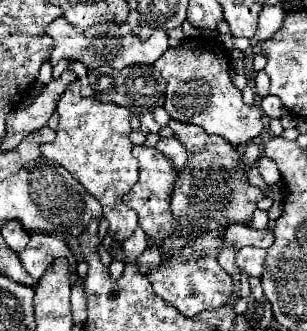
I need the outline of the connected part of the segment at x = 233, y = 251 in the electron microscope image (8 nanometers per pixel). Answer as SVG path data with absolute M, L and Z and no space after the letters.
M223 246L219 250L218 262L227 273L240 273L235 265L235 256L237 256L237 248Z

